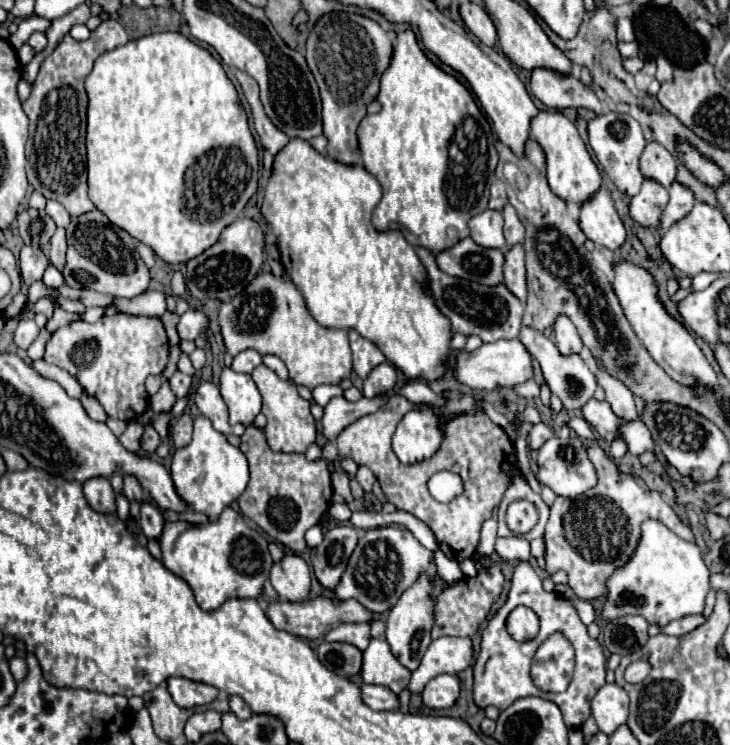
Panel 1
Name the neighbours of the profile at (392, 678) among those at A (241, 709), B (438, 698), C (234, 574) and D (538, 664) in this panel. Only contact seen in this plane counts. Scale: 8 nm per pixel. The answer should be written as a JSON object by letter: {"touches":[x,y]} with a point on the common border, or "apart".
{"A":"apart","B":"apart","C":"apart","D":"apart"}

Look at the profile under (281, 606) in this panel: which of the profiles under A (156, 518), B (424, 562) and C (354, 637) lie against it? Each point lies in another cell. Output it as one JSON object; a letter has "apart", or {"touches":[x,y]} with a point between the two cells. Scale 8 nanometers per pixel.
{"A":"apart","B":{"touches":[357,601]},"C":{"touches":[343,622]}}

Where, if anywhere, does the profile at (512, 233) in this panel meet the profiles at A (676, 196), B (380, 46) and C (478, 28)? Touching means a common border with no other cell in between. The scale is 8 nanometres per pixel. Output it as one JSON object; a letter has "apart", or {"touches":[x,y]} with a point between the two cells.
{"A":"apart","B":"apart","C":"apart"}

